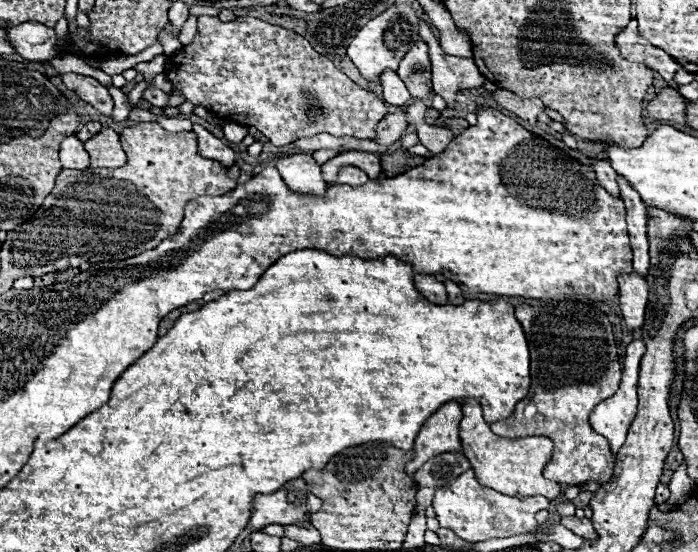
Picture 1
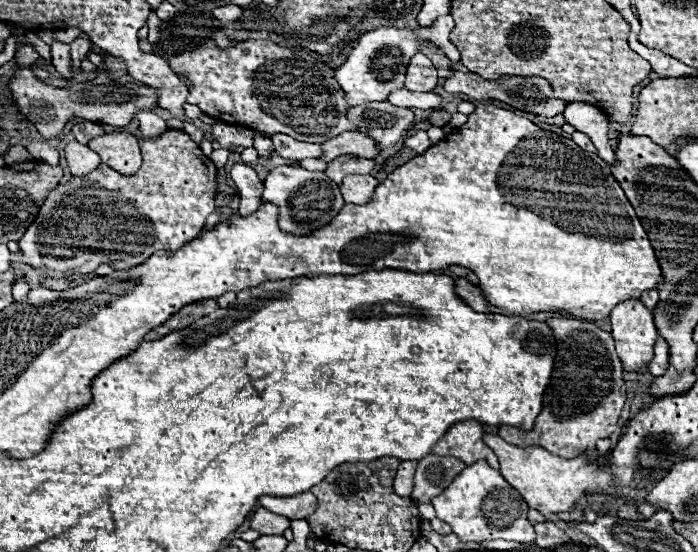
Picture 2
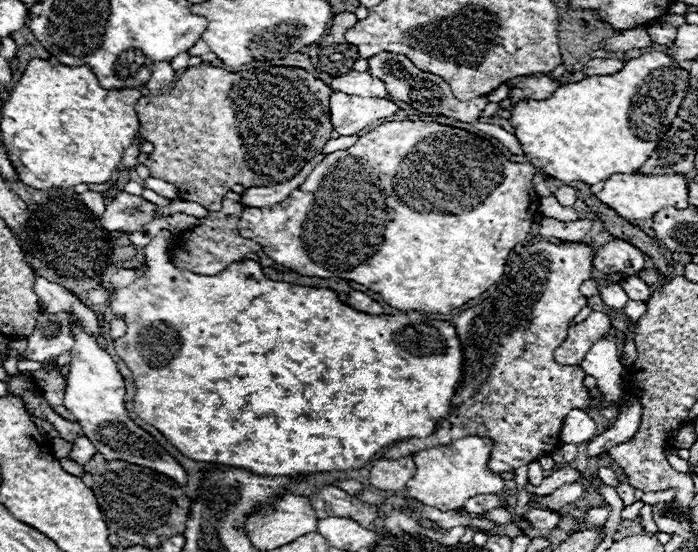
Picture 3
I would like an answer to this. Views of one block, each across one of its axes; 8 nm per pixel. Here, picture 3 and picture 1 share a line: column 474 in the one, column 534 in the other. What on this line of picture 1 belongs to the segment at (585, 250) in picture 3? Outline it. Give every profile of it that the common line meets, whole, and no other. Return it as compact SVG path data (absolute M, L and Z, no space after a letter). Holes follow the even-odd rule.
M562 300L546 306L516 306L516 318L524 328L528 348L530 348L530 376L532 386L524 400L520 400L508 418L492 422L490 428L498 436L506 438L526 438L526 436L548 436L554 442L554 452L550 462L544 466L544 476L562 486L582 486L586 482L606 484L614 474L614 454L604 436L590 428L588 416L592 408L616 394L620 384L620 356L612 336L612 324L604 312L596 306L580 300Z

